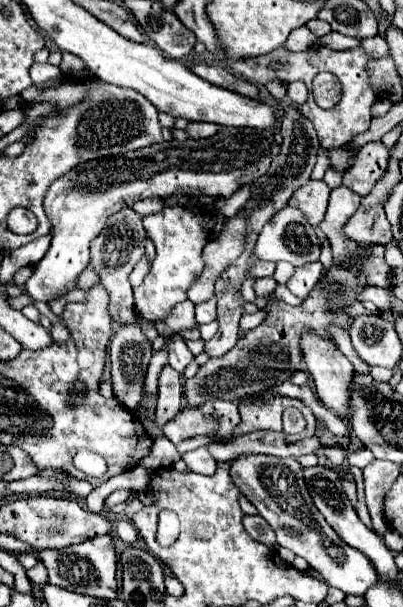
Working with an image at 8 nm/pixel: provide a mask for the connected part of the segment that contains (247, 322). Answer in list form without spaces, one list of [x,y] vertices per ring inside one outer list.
[[[261,308],[261,310],[257,310],[255,314],[245,314],[245,316],[241,318],[239,326],[241,326],[243,330],[253,330],[253,328],[257,328],[257,326],[263,322],[263,318],[265,318],[265,312],[263,312],[263,308]]]

